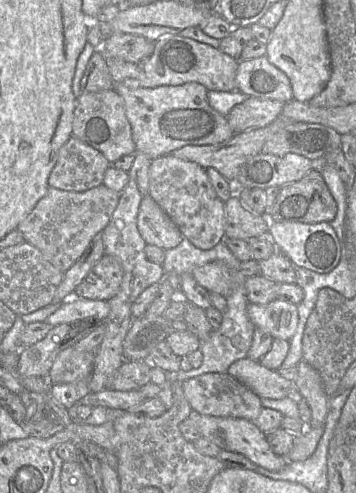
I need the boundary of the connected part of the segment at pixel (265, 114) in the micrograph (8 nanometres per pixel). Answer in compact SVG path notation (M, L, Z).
M249 96L235 105L226 118L234 134L238 134L267 126L281 115L284 105L278 100Z

